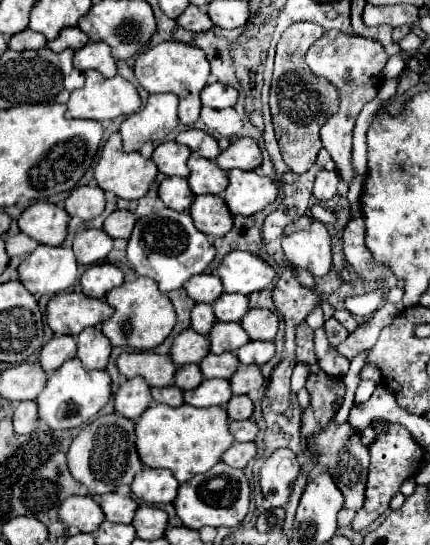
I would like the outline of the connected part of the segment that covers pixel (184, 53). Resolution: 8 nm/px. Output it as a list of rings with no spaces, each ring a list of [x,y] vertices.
[[[166,41],[166,43],[154,45],[148,51],[140,53],[134,63],[134,77],[148,93],[178,95],[180,99],[178,119],[182,125],[192,125],[200,117],[200,109],[202,109],[200,91],[204,89],[208,75],[210,75],[210,65],[208,65],[208,59],[204,57],[204,51],[178,41]]]

